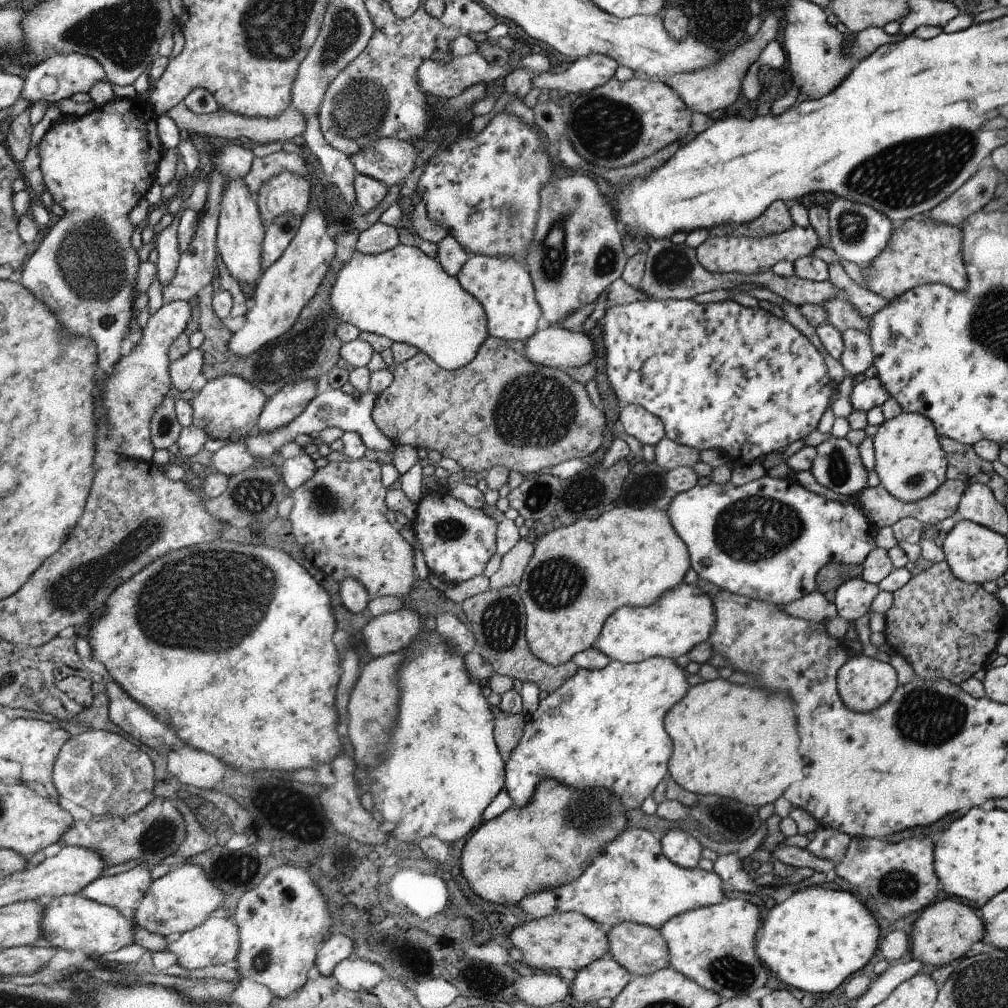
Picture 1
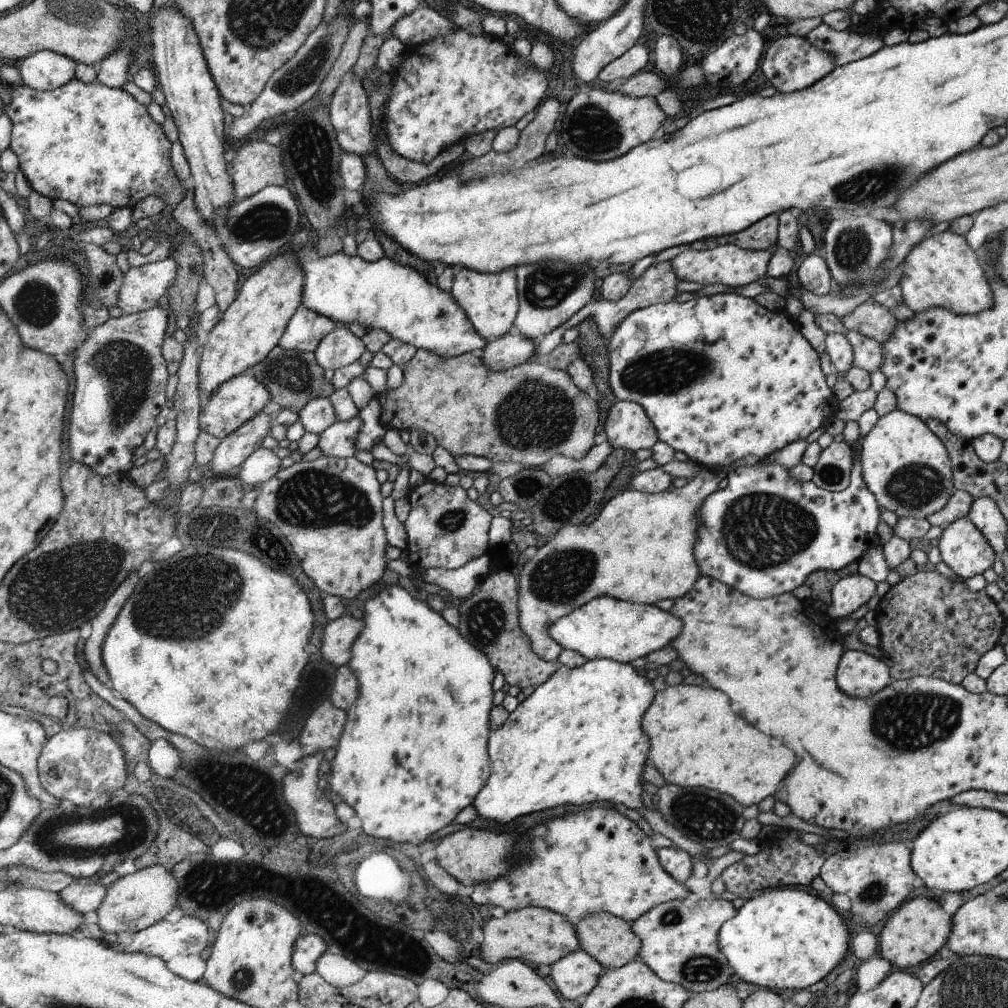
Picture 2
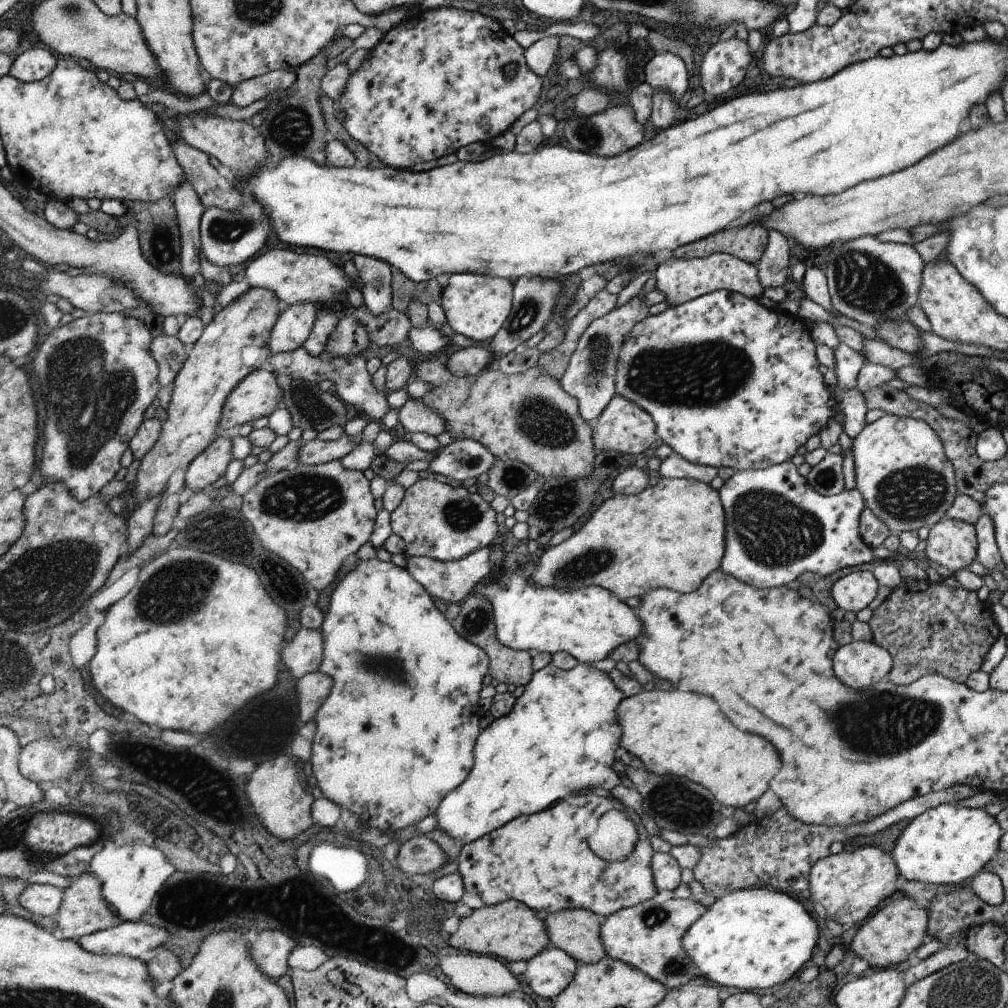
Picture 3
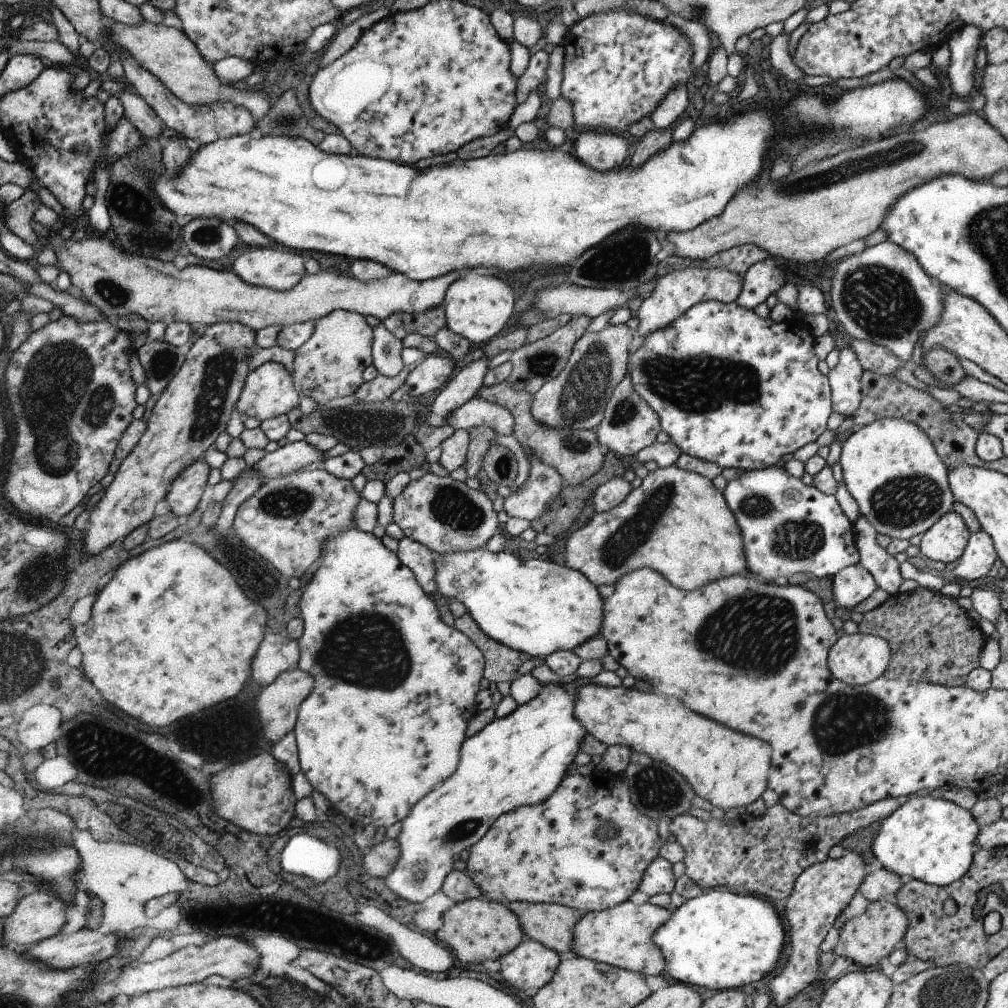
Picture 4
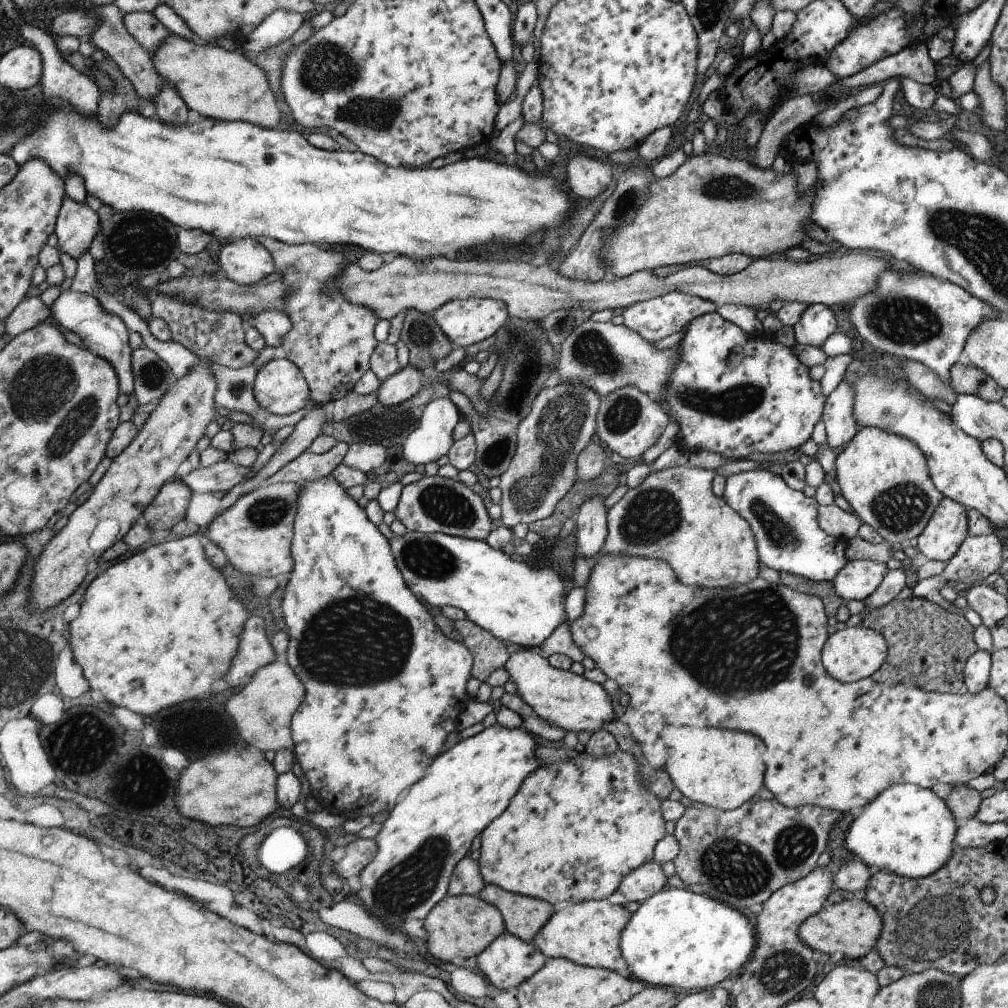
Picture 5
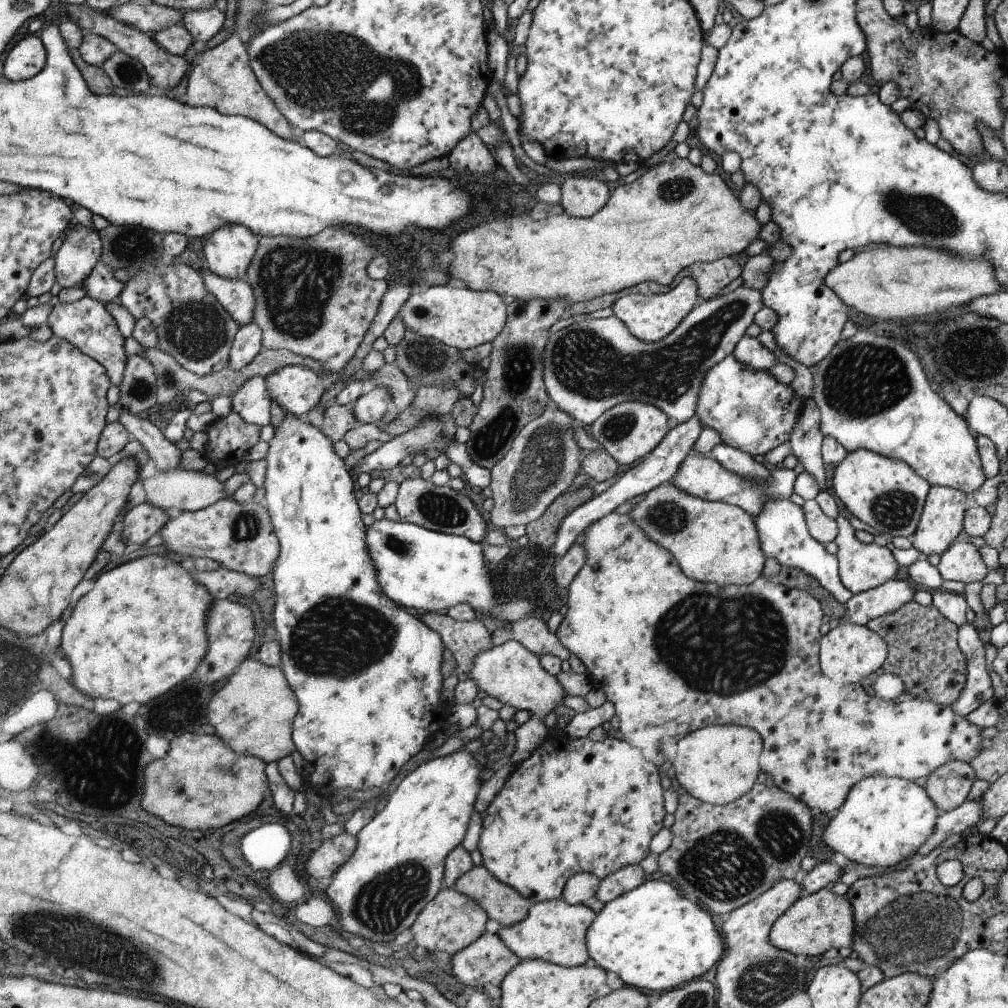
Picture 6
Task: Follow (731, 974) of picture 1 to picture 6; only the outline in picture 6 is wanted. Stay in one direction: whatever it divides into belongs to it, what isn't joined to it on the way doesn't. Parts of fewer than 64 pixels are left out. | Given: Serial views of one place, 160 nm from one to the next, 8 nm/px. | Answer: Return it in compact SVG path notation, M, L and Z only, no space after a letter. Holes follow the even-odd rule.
M564 899L533 904L528 916L515 926L501 925L496 936L520 958L520 960L540 959L562 967L583 966L590 963L586 950L586 932L594 922L596 912L584 904L571 905Z

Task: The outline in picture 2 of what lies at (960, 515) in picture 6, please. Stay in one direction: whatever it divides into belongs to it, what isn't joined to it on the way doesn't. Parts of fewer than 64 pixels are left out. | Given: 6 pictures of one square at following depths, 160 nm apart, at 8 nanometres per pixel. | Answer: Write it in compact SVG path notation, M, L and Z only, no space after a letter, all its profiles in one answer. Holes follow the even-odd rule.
M967 516L951 522L944 529L937 546L942 561L964 581L992 568L997 557L993 546Z

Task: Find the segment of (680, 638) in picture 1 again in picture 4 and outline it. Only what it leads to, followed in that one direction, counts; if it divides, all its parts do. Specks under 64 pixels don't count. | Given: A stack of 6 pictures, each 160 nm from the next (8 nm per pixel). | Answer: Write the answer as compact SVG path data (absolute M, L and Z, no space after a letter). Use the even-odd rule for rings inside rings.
M486 548L448 554L434 551L433 567L437 570L437 592L462 602L490 638L511 649L545 659L558 651L573 651L590 638L600 637L603 630L604 599L598 593L598 586L570 567L542 559L520 560L517 554L493 553Z

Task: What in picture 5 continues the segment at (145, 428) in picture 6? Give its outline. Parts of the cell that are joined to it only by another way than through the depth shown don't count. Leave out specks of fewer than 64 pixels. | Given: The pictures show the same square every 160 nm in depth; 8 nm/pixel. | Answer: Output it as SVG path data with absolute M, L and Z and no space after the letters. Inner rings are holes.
M72 290L62 292L60 297L54 300L51 314L66 330L74 332L81 338L86 350L92 350L92 354L97 354L100 358L104 358L104 360L108 360L112 364L118 375L121 392L128 396L128 405L131 405L135 412L139 403L135 398L134 378L131 368L133 350L129 344L130 331L123 320L116 314L106 312L102 304L94 296L72 292ZM228 460L209 467L199 466L189 474L178 478L193 493L229 492L236 484L243 482L250 468L233 464Z

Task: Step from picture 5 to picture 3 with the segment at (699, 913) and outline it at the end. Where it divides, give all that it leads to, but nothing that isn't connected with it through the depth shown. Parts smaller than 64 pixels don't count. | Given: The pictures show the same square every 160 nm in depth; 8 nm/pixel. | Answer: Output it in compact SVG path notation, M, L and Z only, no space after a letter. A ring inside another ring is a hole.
M751 887L730 892L708 906L706 914L702 914L686 930L682 946L705 982L740 990L768 990L774 986L784 986L790 978L797 976L814 956L814 948L819 941L820 928L816 920L792 895L764 887Z

